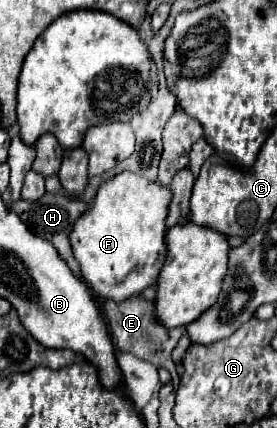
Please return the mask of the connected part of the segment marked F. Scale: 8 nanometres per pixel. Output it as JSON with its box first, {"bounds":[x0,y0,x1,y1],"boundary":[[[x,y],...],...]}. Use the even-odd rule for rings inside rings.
{"bounds":[70,172,172,302],"boundary":[[[122,172],[100,184],[92,208],[82,218],[78,218],[78,222],[74,224],[74,234],[70,234],[74,258],[80,264],[82,276],[98,296],[114,302],[124,302],[132,296],[140,296],[158,280],[162,264],[166,260],[164,236],[170,200],[172,198],[168,186],[152,182],[134,172]]]}

